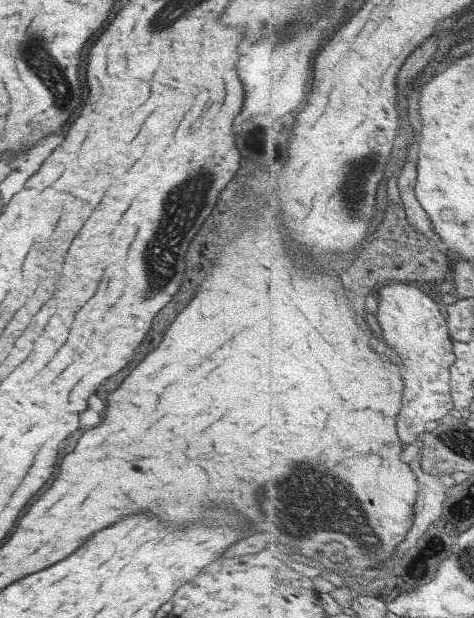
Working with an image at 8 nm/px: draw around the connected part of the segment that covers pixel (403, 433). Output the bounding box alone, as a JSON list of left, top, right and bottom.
[374,281,454,444]

